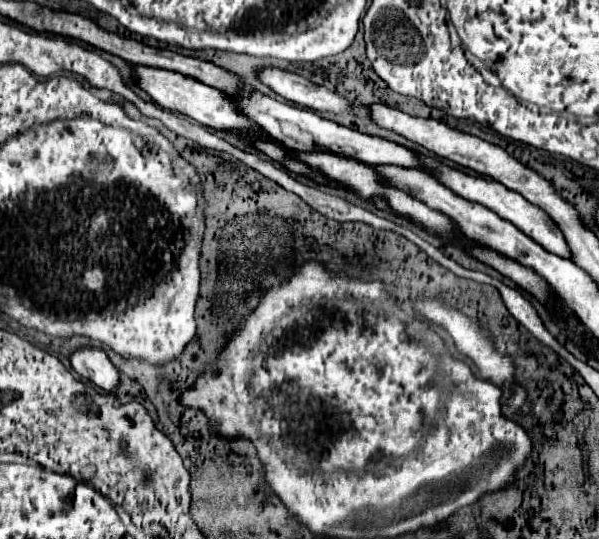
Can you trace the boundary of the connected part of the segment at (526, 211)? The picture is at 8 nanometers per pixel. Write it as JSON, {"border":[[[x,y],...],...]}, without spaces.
{"border":[[[445,166],[445,170],[449,170],[449,174],[445,174],[445,178],[437,178],[437,180],[447,184],[449,188],[453,188],[455,194],[461,194],[463,198],[469,198],[473,202],[481,202],[483,206],[489,206],[489,210],[493,210],[495,214],[501,214],[501,218],[513,222],[521,232],[529,234],[529,238],[533,238],[537,244],[545,246],[545,250],[549,250],[549,252],[553,252],[553,254],[557,254],[561,258],[571,258],[573,256],[569,246],[567,246],[567,242],[565,242],[565,236],[563,236],[561,228],[539,206],[527,202],[521,194],[515,194],[513,190],[501,186],[495,180],[487,180],[487,178],[479,178],[479,176],[469,176],[469,174],[463,174],[463,172],[455,170],[455,168],[449,168],[449,166]]]}

